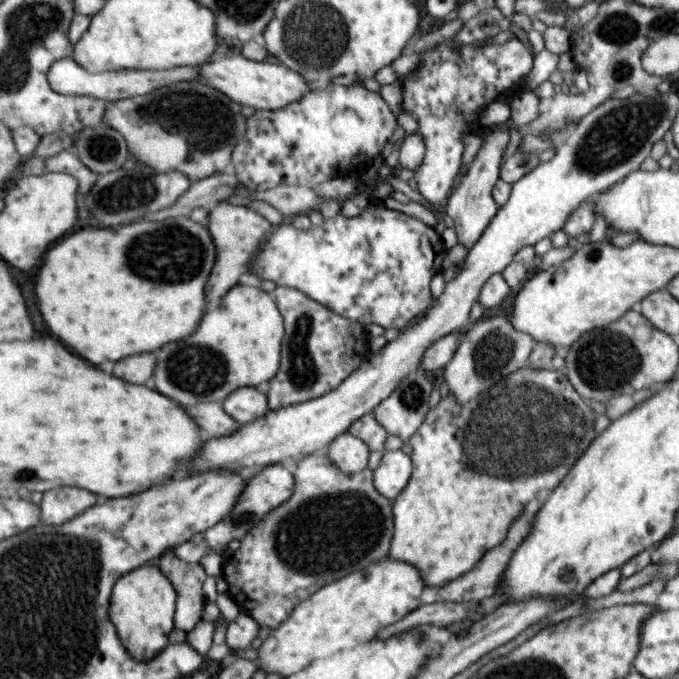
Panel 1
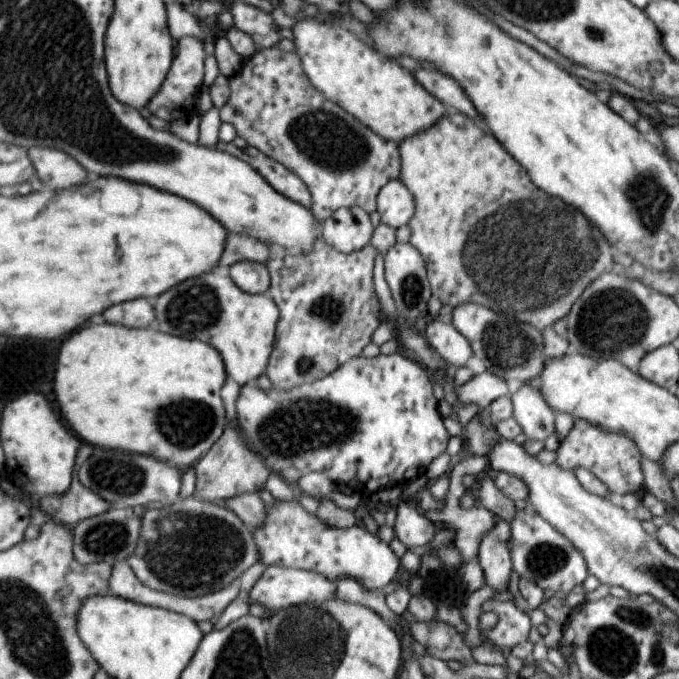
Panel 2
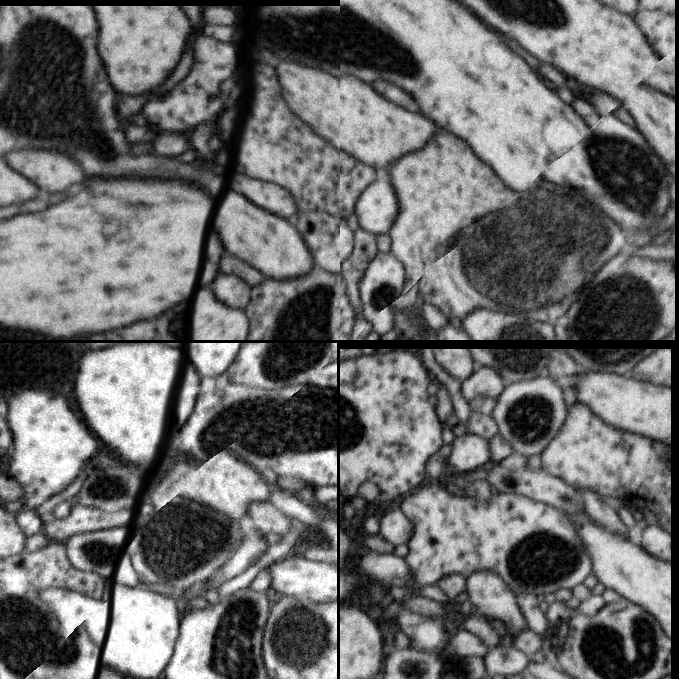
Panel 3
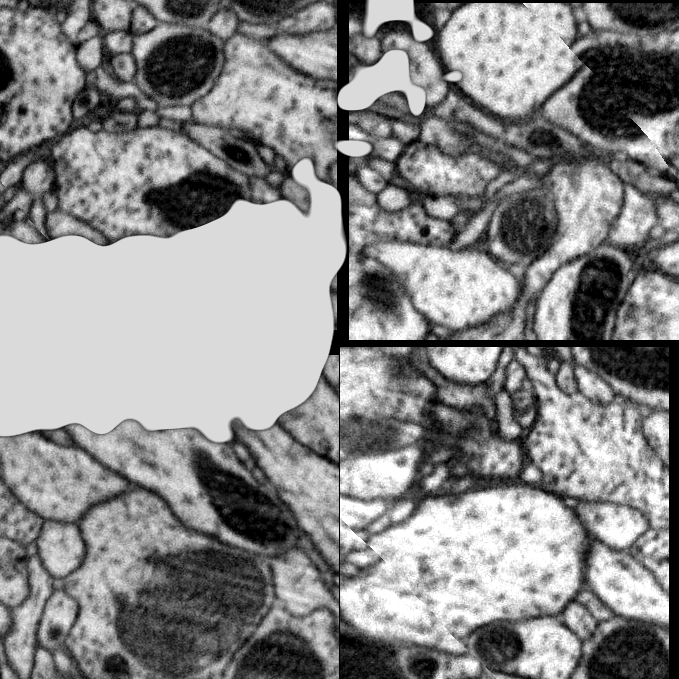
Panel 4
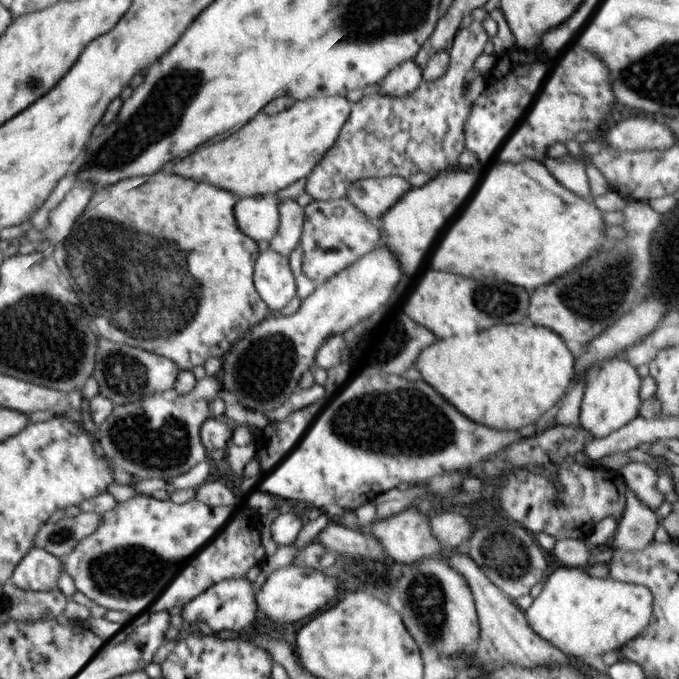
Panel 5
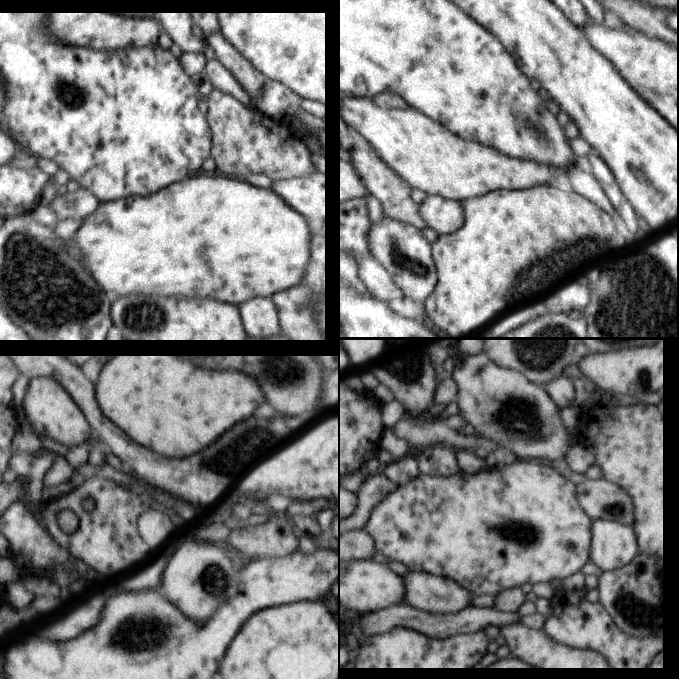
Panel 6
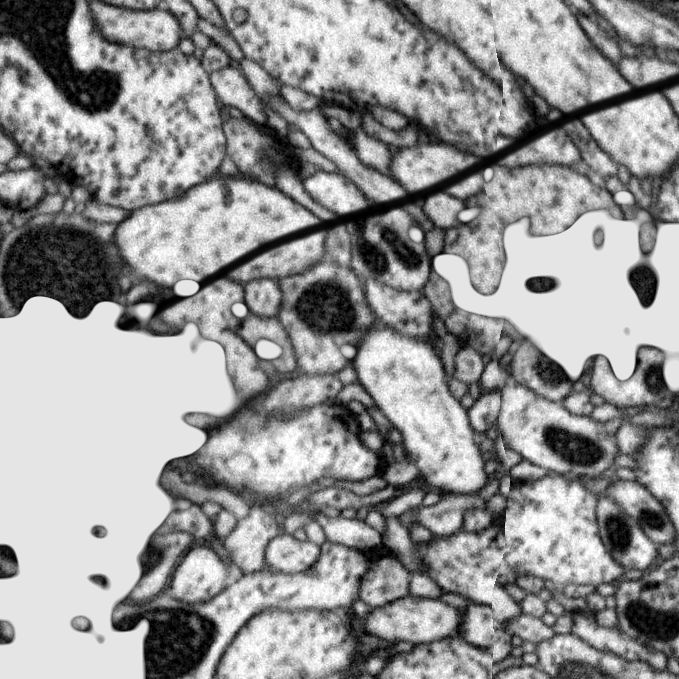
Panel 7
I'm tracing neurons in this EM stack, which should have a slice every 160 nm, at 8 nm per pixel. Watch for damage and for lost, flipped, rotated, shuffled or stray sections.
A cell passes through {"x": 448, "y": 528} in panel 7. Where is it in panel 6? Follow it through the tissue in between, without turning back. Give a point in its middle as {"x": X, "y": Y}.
{"x": 374, "y": 490}

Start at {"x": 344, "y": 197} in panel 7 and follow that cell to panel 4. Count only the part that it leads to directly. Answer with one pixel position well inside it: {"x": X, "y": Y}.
{"x": 617, "y": 525}

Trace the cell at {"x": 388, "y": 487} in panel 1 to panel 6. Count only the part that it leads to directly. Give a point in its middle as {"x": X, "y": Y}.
{"x": 444, "y": 216}

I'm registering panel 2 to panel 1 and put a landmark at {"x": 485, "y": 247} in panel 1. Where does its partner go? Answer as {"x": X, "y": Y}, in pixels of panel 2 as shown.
{"x": 486, "y": 432}

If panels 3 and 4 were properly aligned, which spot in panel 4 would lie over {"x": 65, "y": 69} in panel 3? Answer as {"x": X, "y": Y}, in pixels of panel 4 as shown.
{"x": 389, "y": 390}

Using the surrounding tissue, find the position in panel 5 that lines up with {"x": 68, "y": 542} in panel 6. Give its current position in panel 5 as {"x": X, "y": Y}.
{"x": 607, "y": 513}

